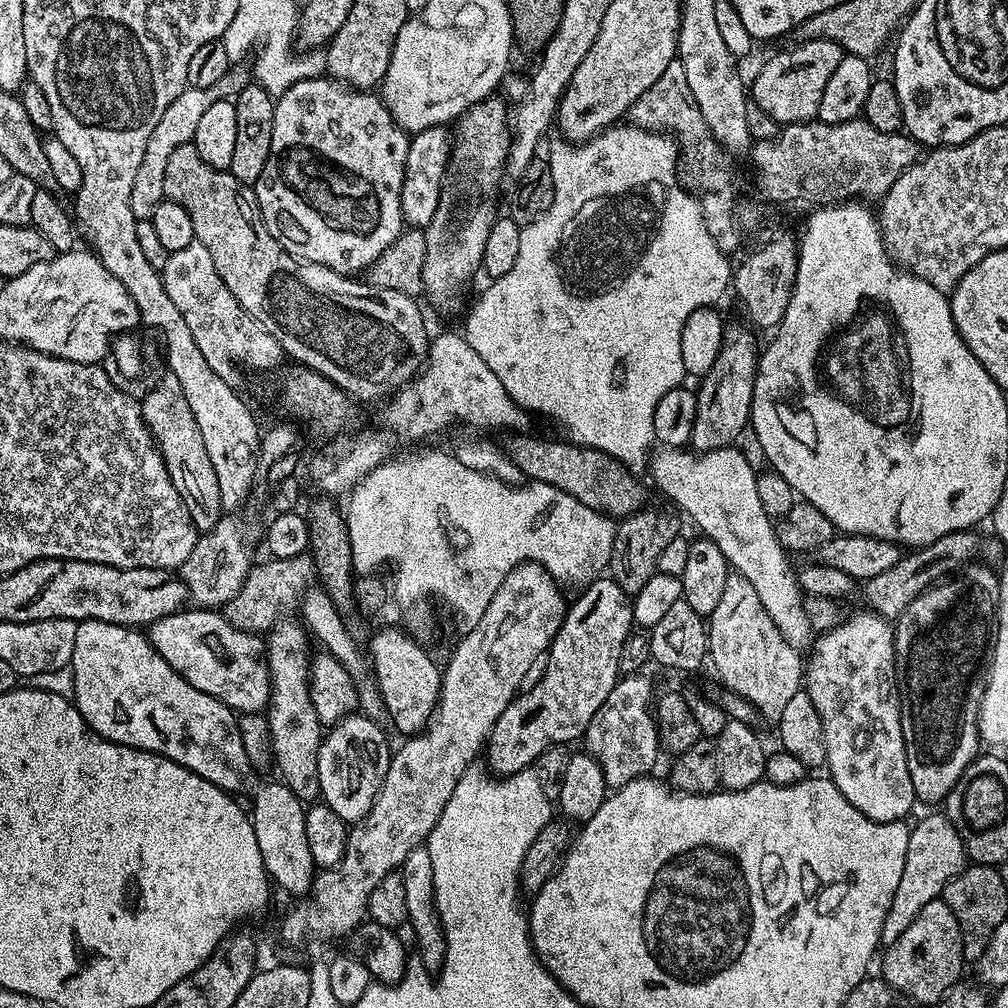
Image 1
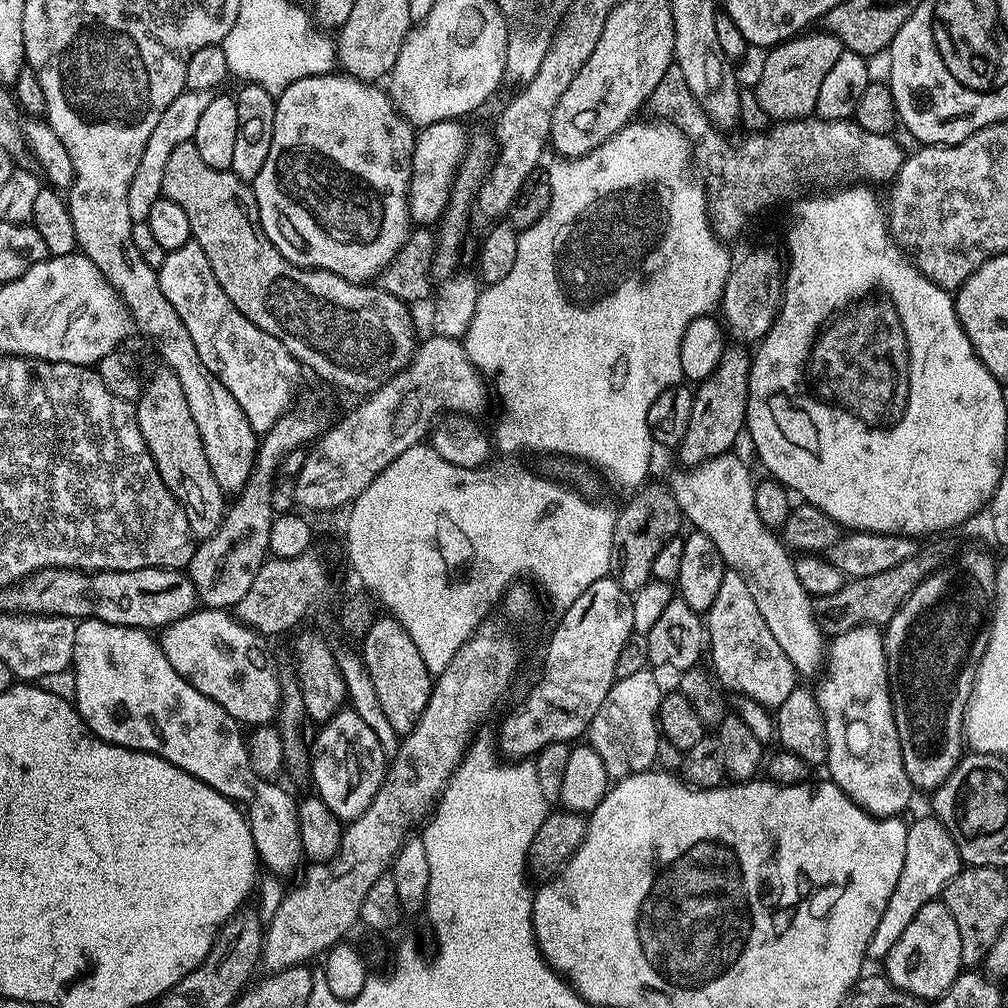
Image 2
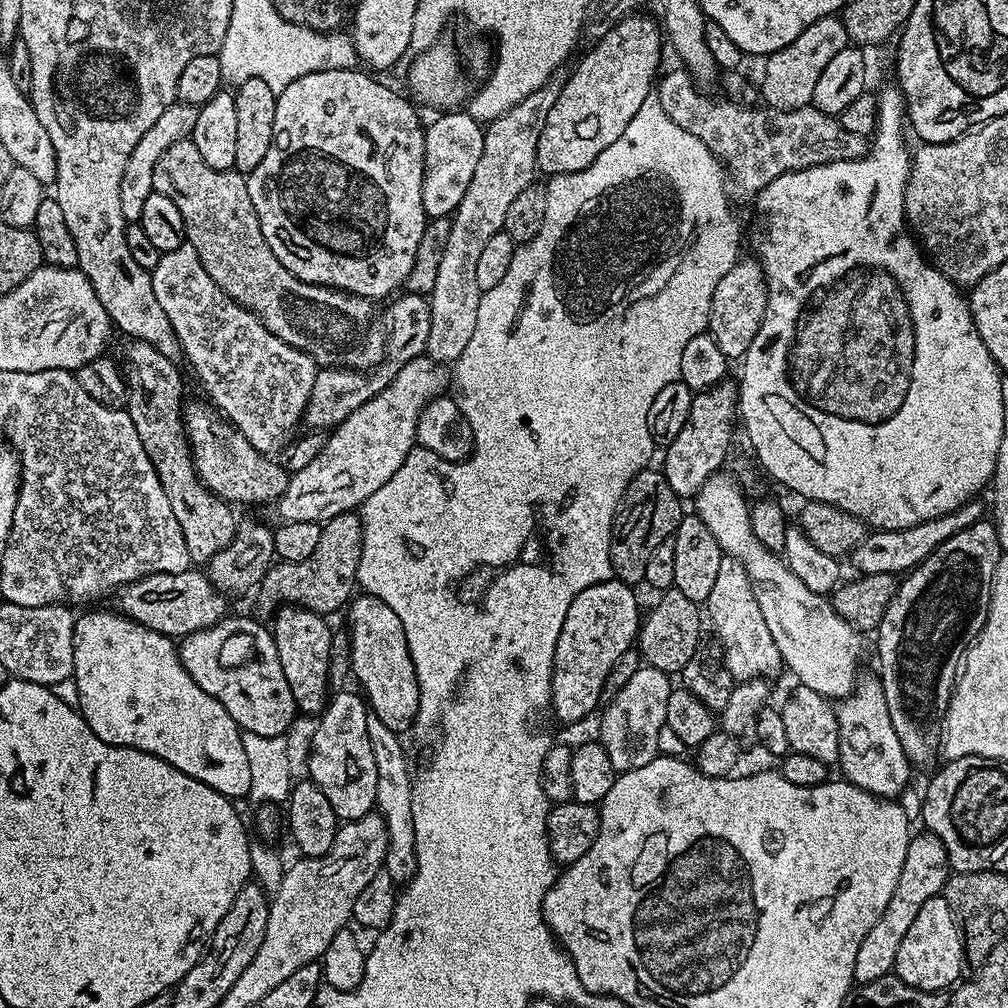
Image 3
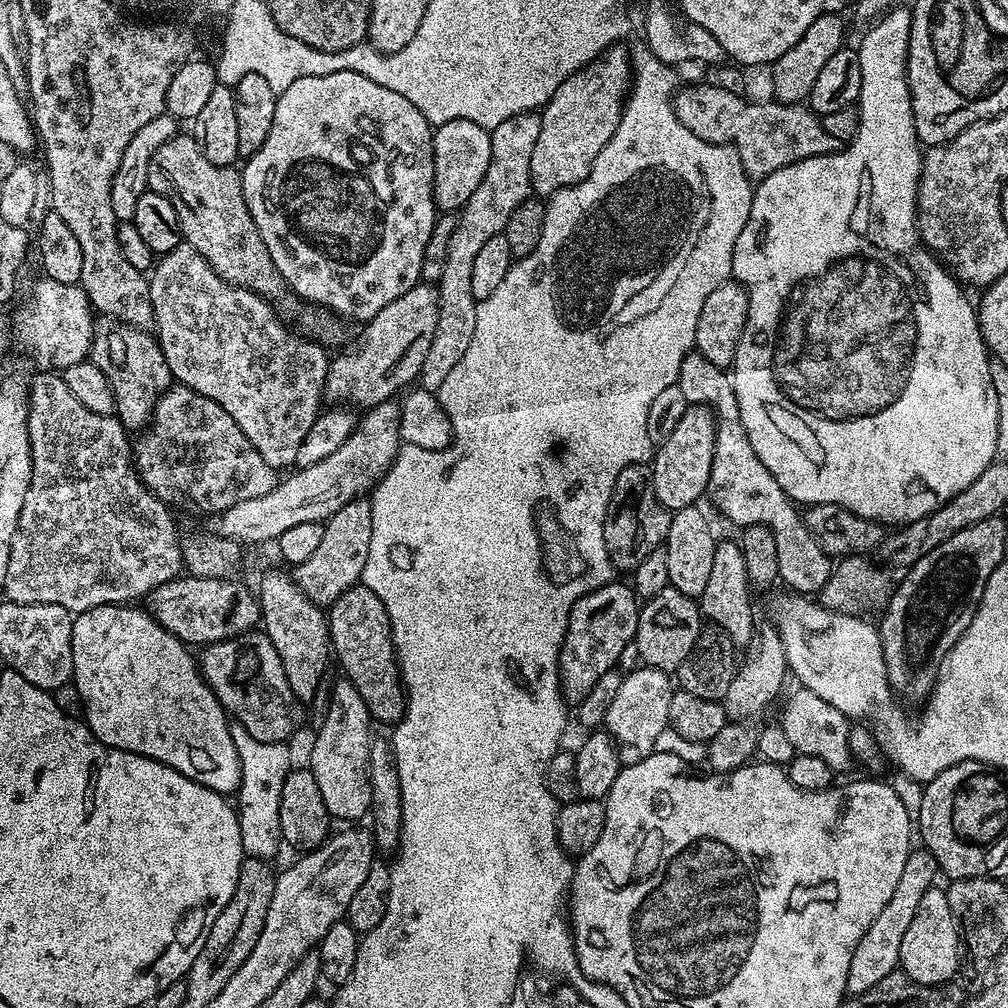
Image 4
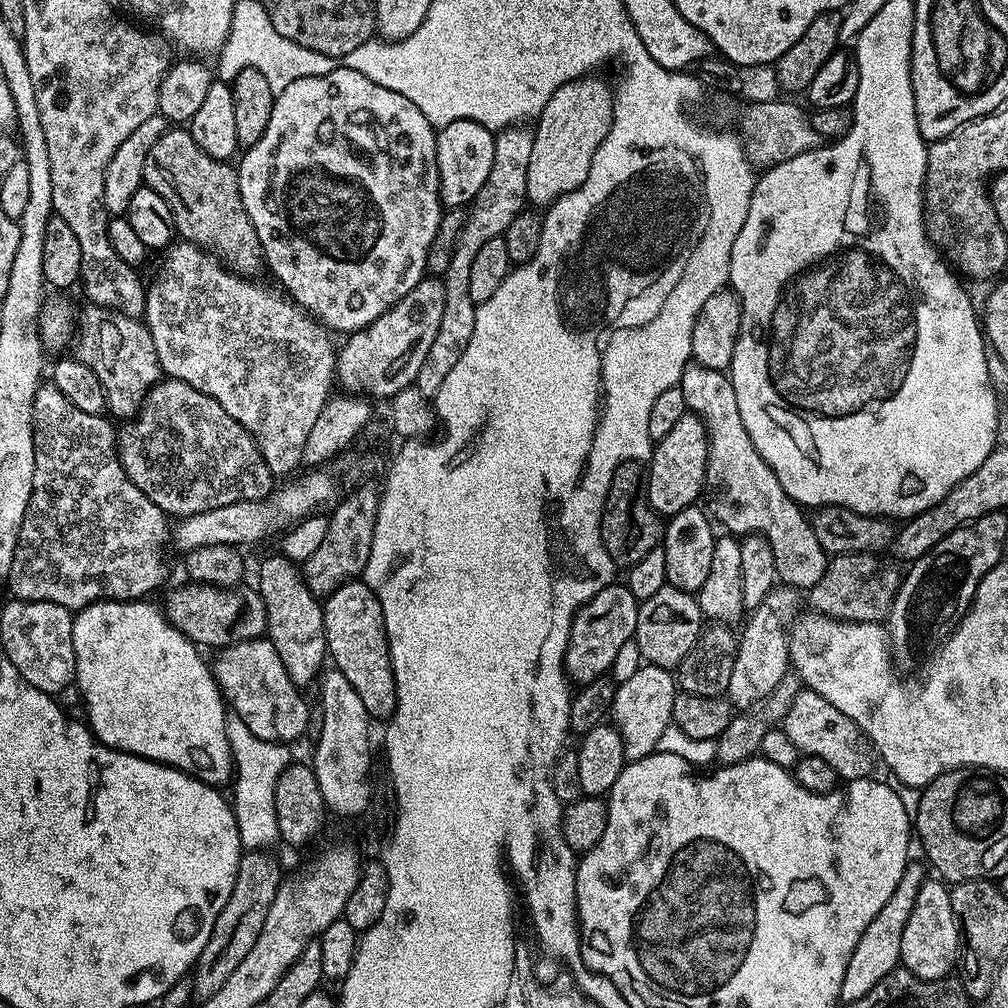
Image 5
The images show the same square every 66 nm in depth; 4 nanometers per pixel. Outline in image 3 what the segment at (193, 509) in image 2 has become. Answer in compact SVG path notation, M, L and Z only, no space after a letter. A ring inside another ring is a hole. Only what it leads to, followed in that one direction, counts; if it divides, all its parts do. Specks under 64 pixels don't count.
M129 339L127 343L124 356L128 359L128 369L124 368L122 372L126 385L126 411L166 490L166 498L170 498L170 510L174 510L174 518L178 518L178 526L182 526L182 538L192 556L193 565L207 565L222 546L221 541L216 541L216 536L224 532L226 504L205 486L196 473L184 428L184 380L176 369L177 361L173 357L163 356L154 350L154 346L141 340Z

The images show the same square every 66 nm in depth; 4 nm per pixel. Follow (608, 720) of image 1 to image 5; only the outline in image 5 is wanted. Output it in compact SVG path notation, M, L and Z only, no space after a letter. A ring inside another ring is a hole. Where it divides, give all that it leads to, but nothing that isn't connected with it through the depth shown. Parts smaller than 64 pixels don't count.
M644 662L636 674L615 685L616 697L612 699L611 719L620 732L625 757L629 761L641 760L656 751L662 730L672 723L674 698L678 691L675 675L667 668Z

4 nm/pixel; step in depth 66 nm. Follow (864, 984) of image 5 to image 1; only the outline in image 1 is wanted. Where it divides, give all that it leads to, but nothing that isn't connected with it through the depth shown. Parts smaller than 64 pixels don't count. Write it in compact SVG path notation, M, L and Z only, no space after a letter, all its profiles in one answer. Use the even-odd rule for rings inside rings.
M947 815L928 816L915 825L911 825L906 846L906 866L902 866L902 878L898 881L898 890L894 890L894 902L890 902L890 910L886 914L886 922L882 922L881 945L893 944L902 936L902 930L914 922L914 918L932 900L941 899L944 888L966 867L966 853L964 851L964 837L958 831L957 825L949 820Z

